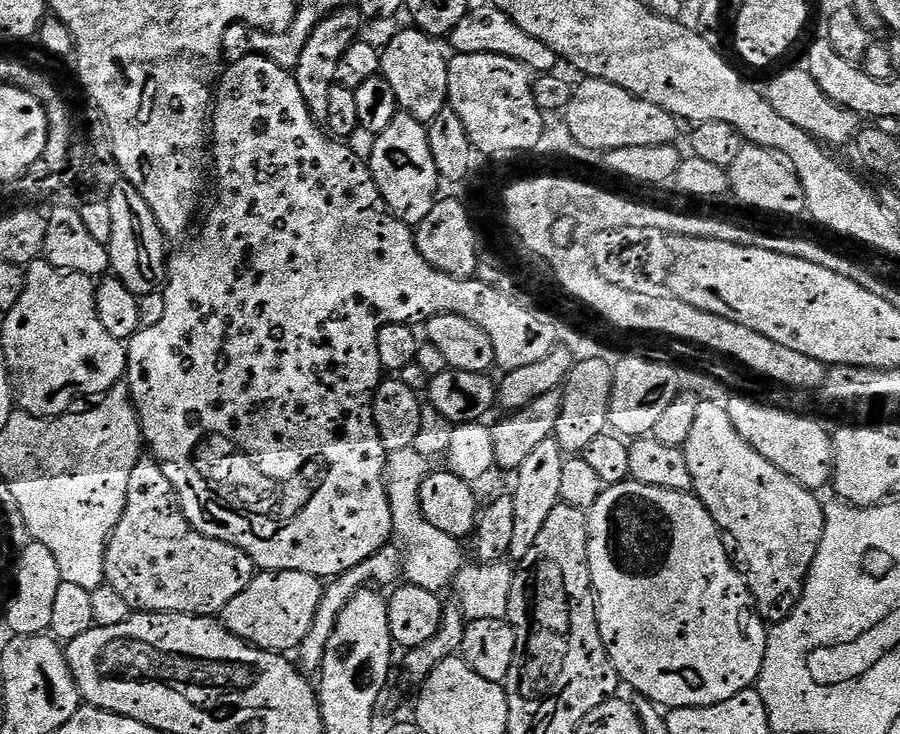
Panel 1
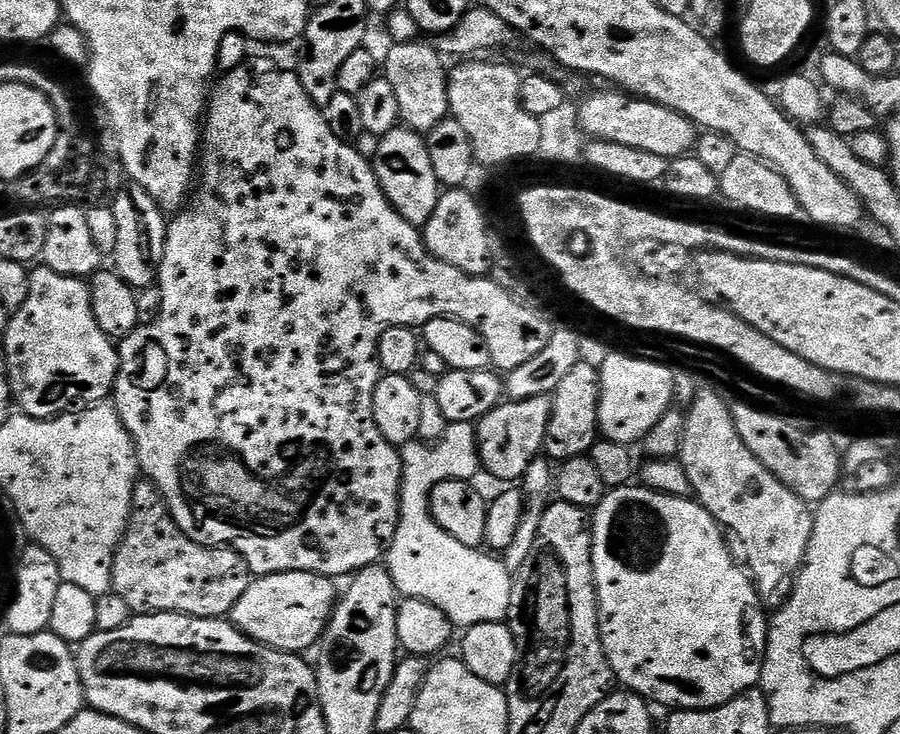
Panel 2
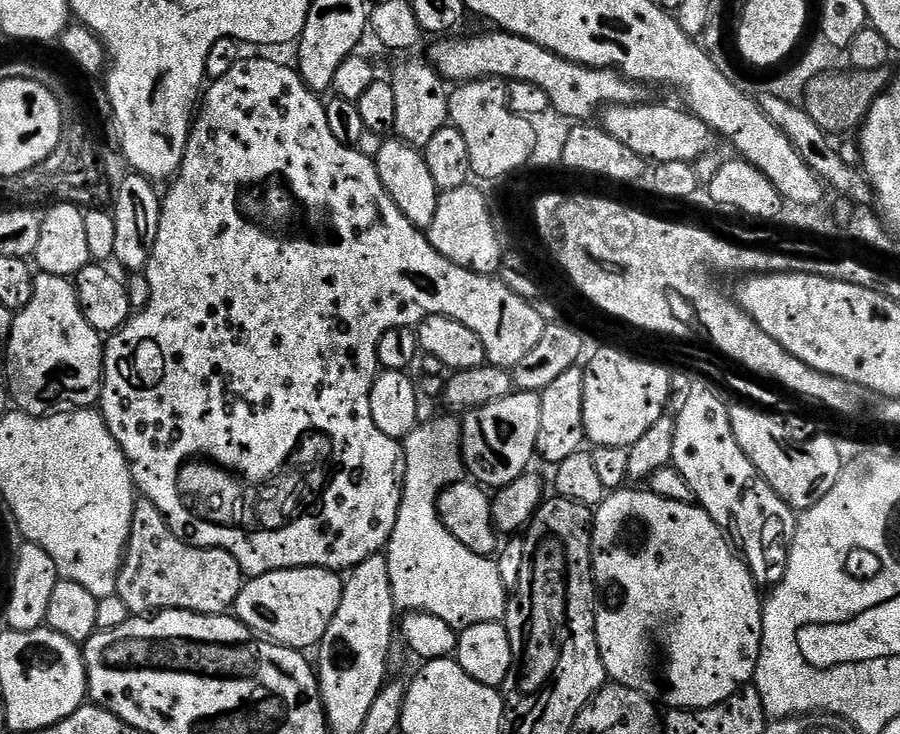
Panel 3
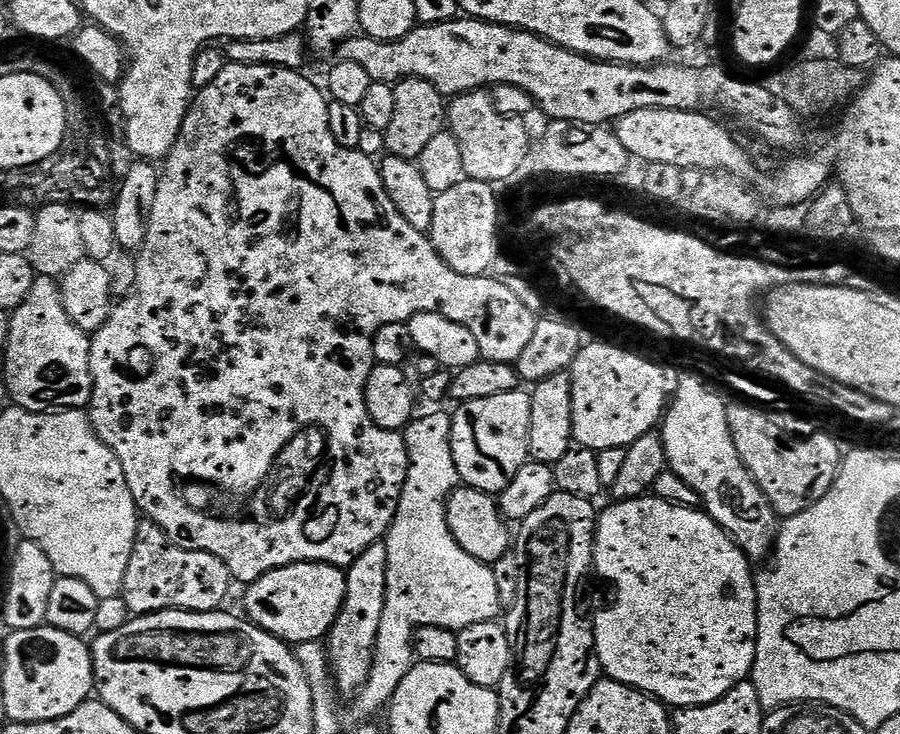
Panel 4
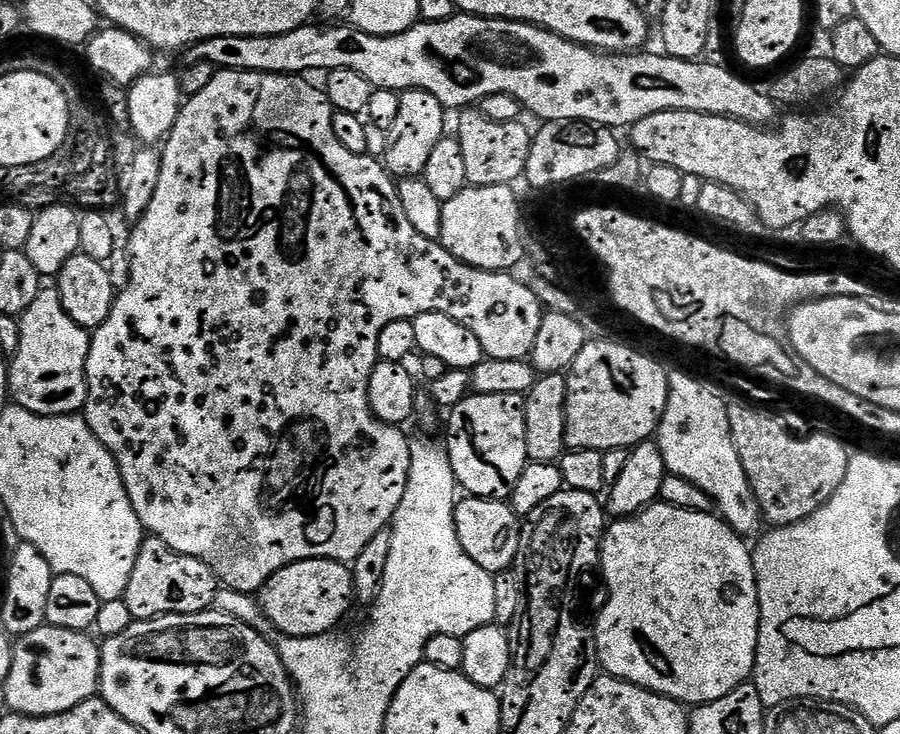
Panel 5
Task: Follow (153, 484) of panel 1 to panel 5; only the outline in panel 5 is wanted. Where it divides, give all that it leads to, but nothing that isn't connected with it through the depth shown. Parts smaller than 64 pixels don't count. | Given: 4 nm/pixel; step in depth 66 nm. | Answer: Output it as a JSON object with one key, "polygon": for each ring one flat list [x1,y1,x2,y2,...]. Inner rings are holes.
{"polygon":[[148,536,140,545,140,553,134,562,134,570,130,573,130,582,126,582,123,599,130,610,133,621,153,620,155,616,181,616,182,614,198,614,207,612,216,603,218,581,216,575,198,558,190,558,186,554,178,554,166,546,157,536]]}

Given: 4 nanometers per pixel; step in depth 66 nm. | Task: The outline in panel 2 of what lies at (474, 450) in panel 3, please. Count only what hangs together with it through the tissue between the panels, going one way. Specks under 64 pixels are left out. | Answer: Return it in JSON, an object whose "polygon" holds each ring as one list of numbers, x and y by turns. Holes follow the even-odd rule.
{"polygon":[[539,396,501,402,494,410,490,410,475,421,476,445,480,451,480,467,489,472,496,480,516,482,523,477,532,460,541,455,546,438,546,426,552,413,552,397]]}

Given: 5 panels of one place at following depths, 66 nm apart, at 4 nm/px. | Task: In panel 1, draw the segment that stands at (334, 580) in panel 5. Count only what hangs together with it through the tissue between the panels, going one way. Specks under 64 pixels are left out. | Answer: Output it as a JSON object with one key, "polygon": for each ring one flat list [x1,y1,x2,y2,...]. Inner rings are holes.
{"polygon":[[261,571,250,586,234,598,234,602,225,606,222,623,238,639,250,645,269,652,288,654,291,648,292,651,299,649,311,630,324,590,325,585,318,576,301,572]]}

